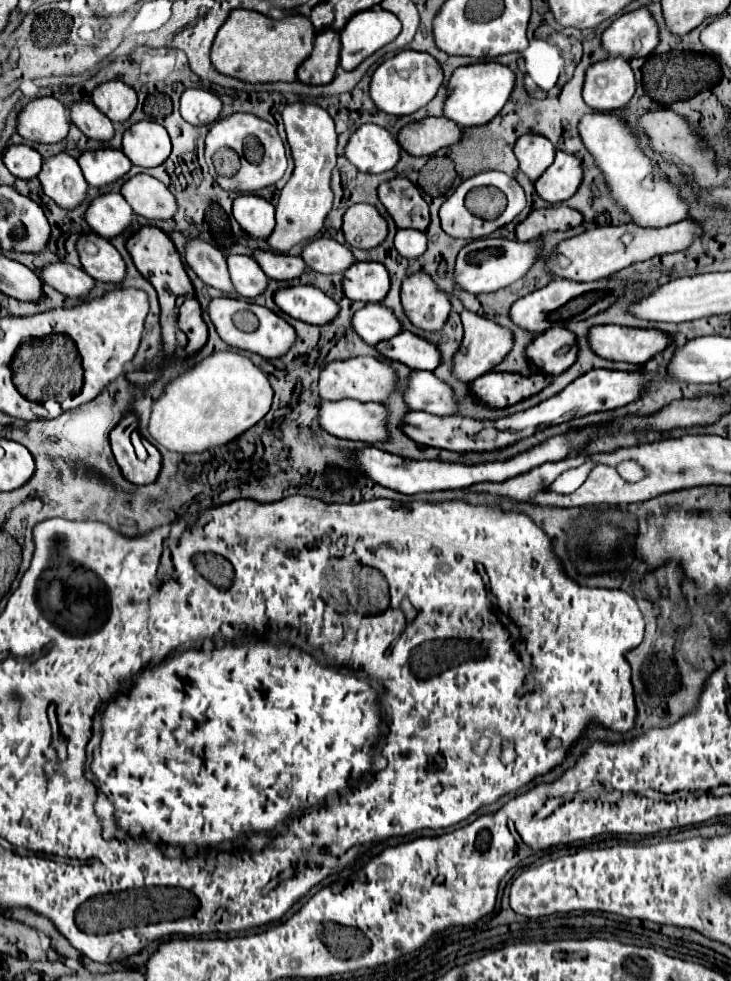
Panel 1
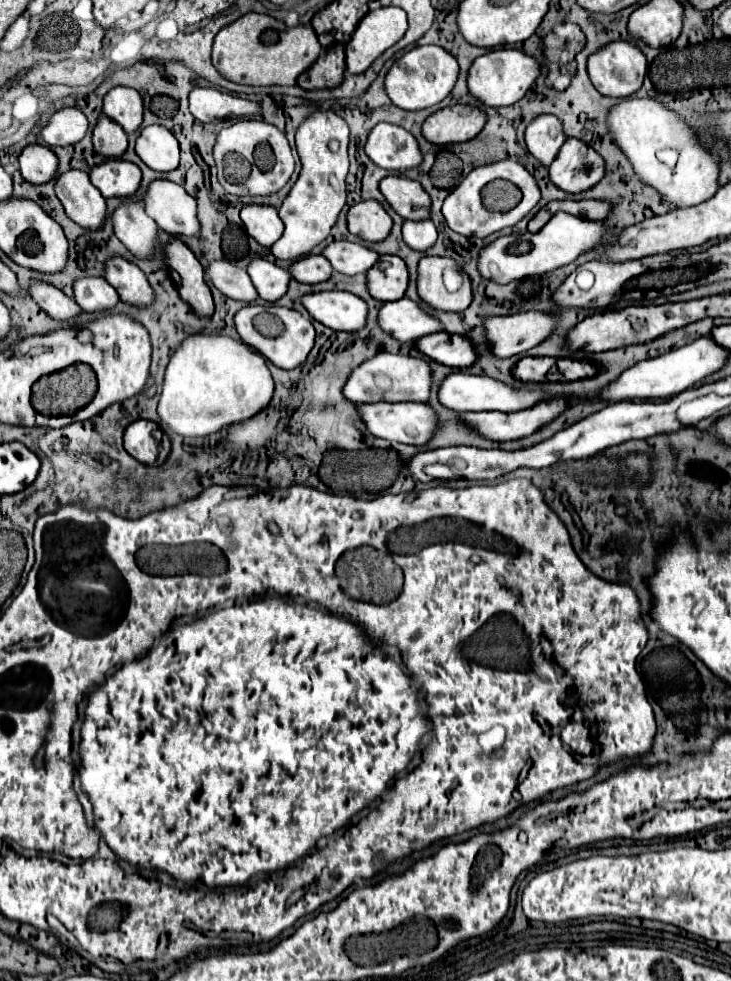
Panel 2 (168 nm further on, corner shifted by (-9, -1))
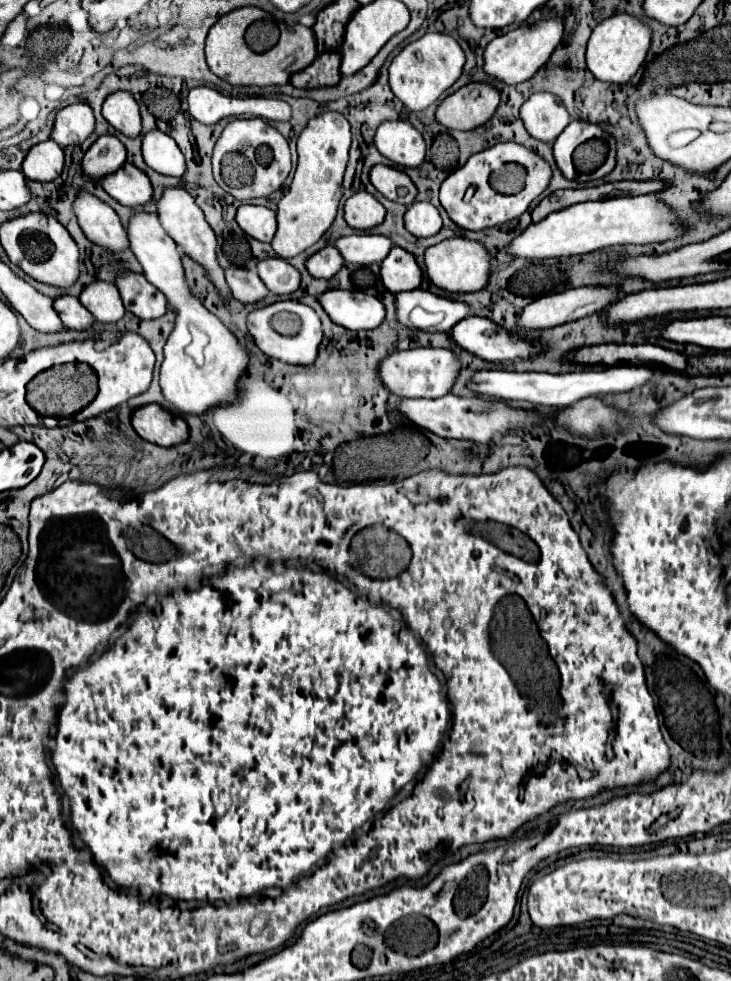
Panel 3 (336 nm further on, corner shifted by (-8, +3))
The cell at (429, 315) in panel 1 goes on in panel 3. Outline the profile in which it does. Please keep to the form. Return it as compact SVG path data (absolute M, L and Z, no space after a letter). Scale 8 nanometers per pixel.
M466 238L444 240L436 246L430 246L424 254L428 282L450 294L468 294L468 292L482 290L488 282L488 270L490 270L488 260L490 260L490 256L488 256L486 248L480 242L466 240Z

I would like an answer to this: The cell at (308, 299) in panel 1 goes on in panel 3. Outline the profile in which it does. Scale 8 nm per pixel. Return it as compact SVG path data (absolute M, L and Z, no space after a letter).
M326 290L318 296L330 320L348 330L372 330L384 320L382 302L360 290Z

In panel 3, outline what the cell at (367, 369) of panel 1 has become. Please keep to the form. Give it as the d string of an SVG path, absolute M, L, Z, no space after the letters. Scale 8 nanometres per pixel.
M414 348L404 352L392 352L378 364L380 384L396 396L404 398L440 398L448 394L458 376L460 364L452 350L444 348Z

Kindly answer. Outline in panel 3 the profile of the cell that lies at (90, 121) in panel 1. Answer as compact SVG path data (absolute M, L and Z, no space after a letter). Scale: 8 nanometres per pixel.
M102 134L84 154L82 170L86 176L100 180L110 172L116 172L116 168L120 168L124 162L126 162L124 144L112 134Z

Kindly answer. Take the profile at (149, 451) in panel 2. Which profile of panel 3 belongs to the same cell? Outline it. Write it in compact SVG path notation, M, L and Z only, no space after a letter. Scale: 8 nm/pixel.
M148 404L132 414L132 428L142 438L156 446L176 446L188 440L188 426L182 418L172 416L158 404Z

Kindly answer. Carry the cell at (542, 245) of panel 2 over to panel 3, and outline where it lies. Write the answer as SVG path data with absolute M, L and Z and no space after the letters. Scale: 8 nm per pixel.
M654 194L644 196L624 196L608 198L598 202L580 202L564 210L552 212L538 224L530 224L522 234L518 234L506 252L512 258L544 260L544 258L564 258L576 254L588 254L614 244L652 244L680 236L676 218L664 204L658 202Z

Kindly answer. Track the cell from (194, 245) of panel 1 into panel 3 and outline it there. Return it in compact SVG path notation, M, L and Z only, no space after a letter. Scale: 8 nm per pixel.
M226 268L226 282L236 300L242 304L256 304L268 294L268 288L264 282L258 278L256 272L244 270L244 268Z

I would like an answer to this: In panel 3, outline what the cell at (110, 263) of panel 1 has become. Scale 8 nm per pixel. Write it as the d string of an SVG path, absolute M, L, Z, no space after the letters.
M124 272L124 276L116 280L116 288L120 290L126 310L136 314L138 318L152 320L166 314L166 296L160 294L154 284L148 284L144 274Z

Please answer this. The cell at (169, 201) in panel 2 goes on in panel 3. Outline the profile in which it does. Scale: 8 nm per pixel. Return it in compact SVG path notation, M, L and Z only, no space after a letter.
M168 186L168 188L164 188L162 198L158 200L158 216L160 216L160 224L162 224L164 230L170 234L170 238L172 238L178 246L182 246L184 252L186 252L192 260L196 260L198 264L202 264L202 266L208 270L214 286L220 290L220 294L222 294L224 298L228 298L228 296L230 296L230 290L228 290L228 284L226 284L226 280L224 280L224 270L222 270L222 268L218 266L218 262L216 262L216 236L214 236L210 224L206 222L204 214L200 212L198 204L194 202L194 198L192 198L184 188L180 188L180 186L178 186L178 188Z

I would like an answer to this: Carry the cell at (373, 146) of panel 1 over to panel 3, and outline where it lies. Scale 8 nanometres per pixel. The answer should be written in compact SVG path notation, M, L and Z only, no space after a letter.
M384 122L378 126L374 144L390 162L406 168L416 168L426 156L422 134L408 122Z

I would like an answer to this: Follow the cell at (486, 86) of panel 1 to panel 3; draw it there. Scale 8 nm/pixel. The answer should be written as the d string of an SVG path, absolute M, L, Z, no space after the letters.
M558 18L552 20L542 20L534 26L520 26L512 32L506 32L498 38L494 38L486 50L484 50L484 66L482 70L494 78L500 80L508 86L516 86L520 82L530 80L550 58L550 54L554 52L554 48L560 44L562 40L562 32L564 32L564 24Z

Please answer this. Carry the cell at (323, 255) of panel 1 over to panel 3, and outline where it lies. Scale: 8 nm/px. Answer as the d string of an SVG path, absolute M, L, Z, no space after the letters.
M356 234L356 236L342 236L334 242L338 252L342 254L346 264L380 264L390 248L392 240L378 234Z

